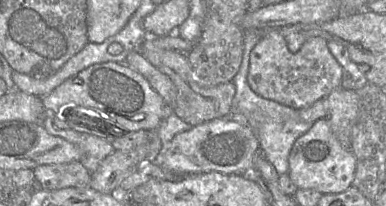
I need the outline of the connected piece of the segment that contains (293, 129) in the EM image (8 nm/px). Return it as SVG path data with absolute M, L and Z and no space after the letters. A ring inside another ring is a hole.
M258 30L244 31L242 62L237 74L232 80L232 83L236 87L236 92L232 100L231 112L239 112L246 117L259 141L260 151L272 164L276 172L279 175L283 175L288 172L288 158L294 142L297 138L306 133L312 127L313 123L304 122L299 116L299 110L265 99L254 93L250 88L247 82L250 53L263 33L264 32Z

